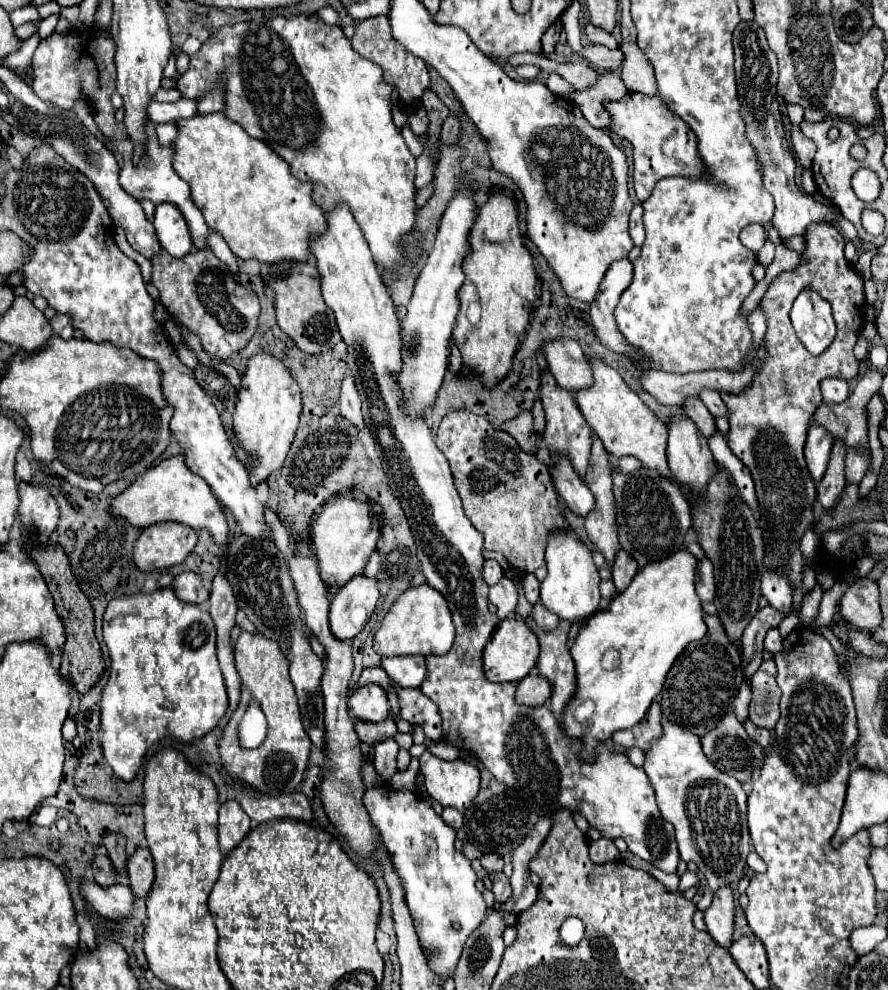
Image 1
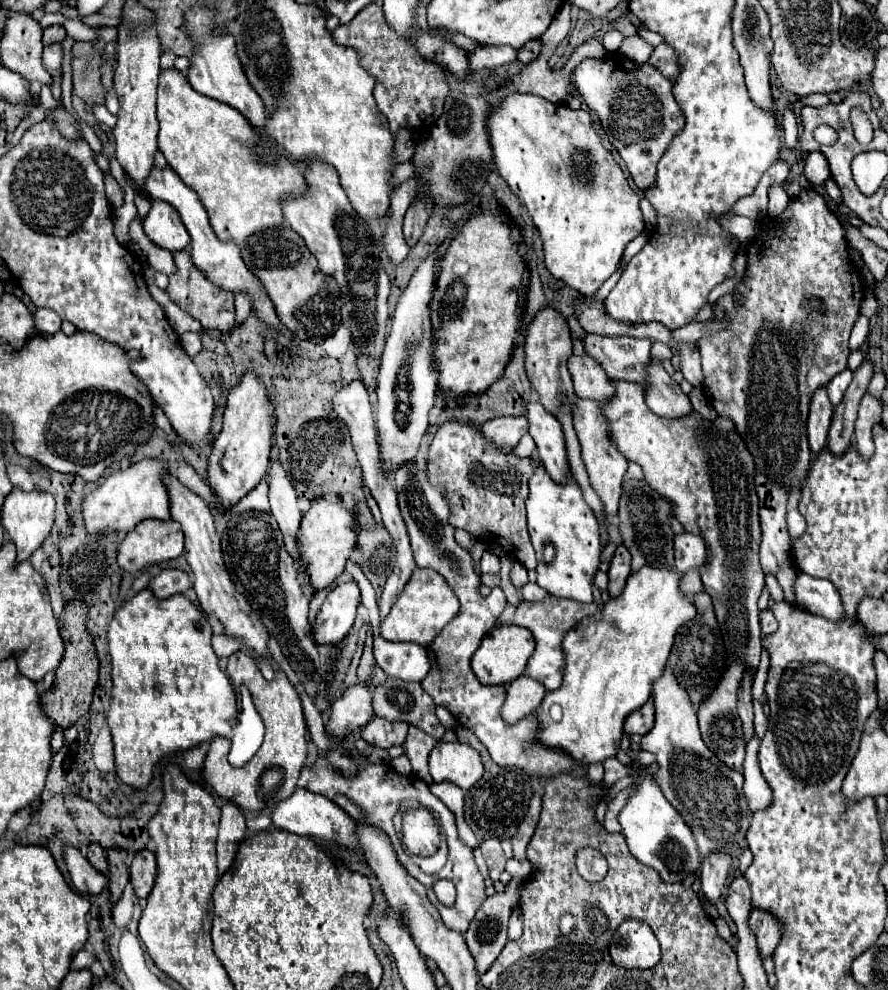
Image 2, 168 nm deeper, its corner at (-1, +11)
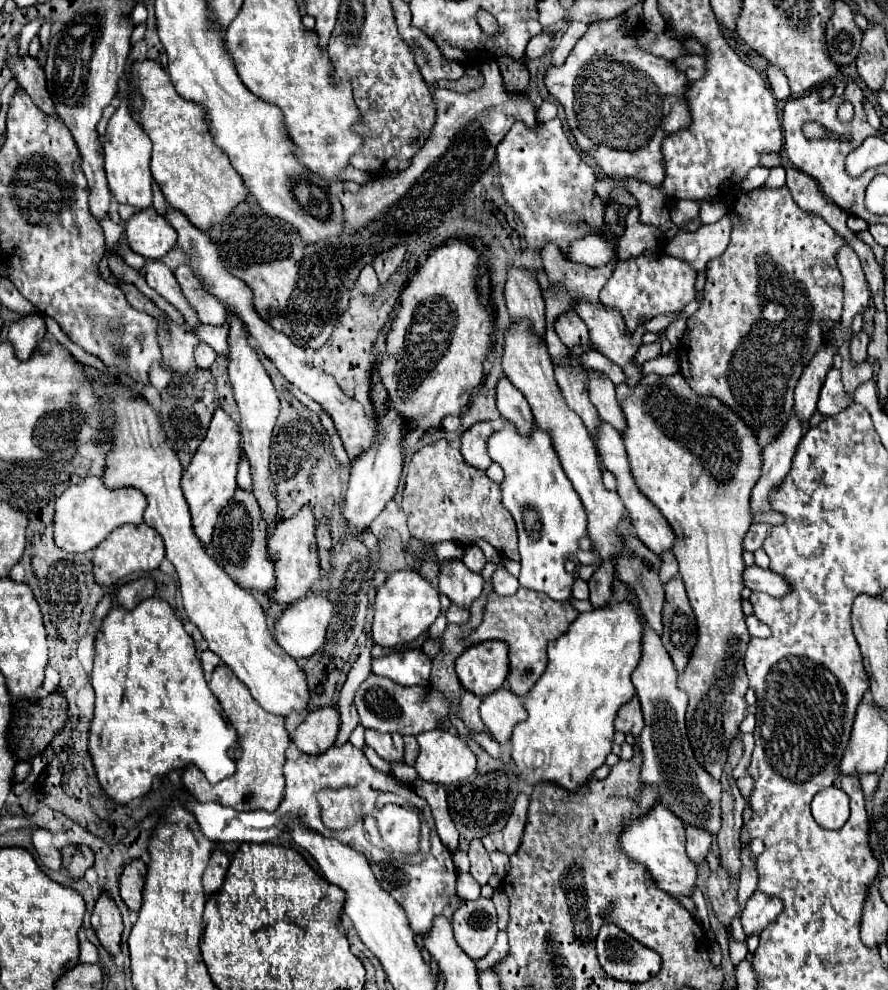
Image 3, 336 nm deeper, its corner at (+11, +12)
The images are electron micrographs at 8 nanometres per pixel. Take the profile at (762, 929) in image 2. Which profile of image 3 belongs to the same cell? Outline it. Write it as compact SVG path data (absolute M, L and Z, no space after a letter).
M755 892L749 900L745 910L741 912L741 924L743 924L743 932L747 936L753 934L761 934L765 930L765 926L773 924L777 920L777 916L783 910L783 902L779 898L769 898L761 892Z

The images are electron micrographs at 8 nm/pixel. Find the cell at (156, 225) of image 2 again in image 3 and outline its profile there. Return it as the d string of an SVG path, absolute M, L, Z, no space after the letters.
M153 206L135 212L125 222L125 234L129 248L149 260L163 258L177 242L177 232Z

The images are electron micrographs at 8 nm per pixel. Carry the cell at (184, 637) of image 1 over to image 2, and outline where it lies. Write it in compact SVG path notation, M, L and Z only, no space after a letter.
M143 589L119 607L109 625L107 639L113 663L113 689L107 723L115 745L115 771L125 785L135 789L145 787L153 779L155 765L167 753L187 751L215 737L233 737L233 729L237 727L235 691L229 677L217 665L217 655L211 647L209 619L189 599L183 595L153 599L149 589Z

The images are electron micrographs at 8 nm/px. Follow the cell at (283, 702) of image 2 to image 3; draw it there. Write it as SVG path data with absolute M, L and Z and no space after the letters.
M225 664L215 668L209 688L219 698L225 716L235 726L235 730L239 734L241 748L243 748L243 756L237 760L237 772L217 784L207 782L207 778L201 776L201 770L197 770L195 766L187 766L183 772L185 788L199 802L217 802L217 804L229 806L237 812L249 812L249 810L273 812L283 798L285 750L291 744L289 734L285 730L285 718L269 714L267 710L257 706L257 700L249 694L249 688Z

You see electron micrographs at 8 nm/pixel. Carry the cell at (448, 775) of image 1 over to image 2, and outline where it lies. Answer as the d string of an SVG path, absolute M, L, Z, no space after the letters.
M437 741L429 757L433 781L451 781L463 791L471 789L483 777L481 755L465 743Z

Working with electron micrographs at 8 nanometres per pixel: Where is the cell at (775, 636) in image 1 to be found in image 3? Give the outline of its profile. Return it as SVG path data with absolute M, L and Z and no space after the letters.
M747 616L745 620L747 620L747 630L749 630L749 634L751 634L751 636L767 638L767 636L771 634L771 630L769 630L769 628L759 620L759 618L755 618L755 616Z

